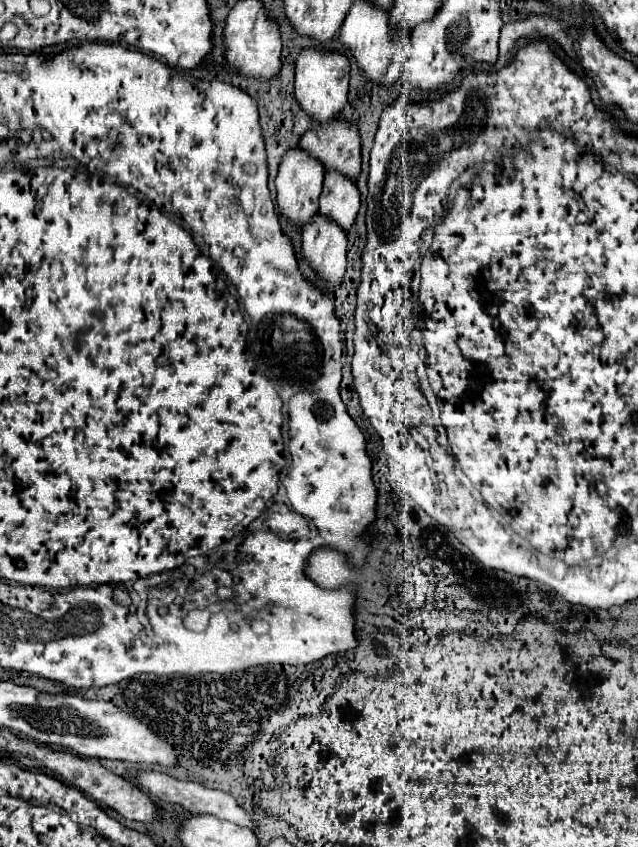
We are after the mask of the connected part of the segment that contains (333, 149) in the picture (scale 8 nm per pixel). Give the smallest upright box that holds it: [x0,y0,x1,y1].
[299,119,361,181]

